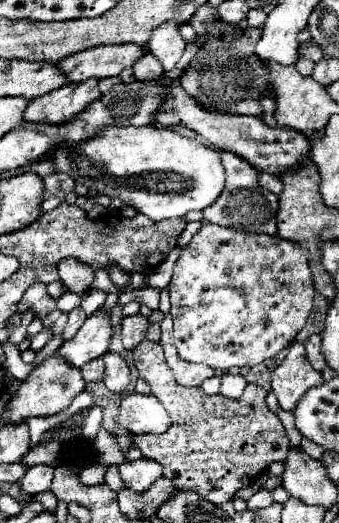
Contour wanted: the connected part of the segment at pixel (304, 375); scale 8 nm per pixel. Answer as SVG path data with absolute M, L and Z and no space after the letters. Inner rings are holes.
M301 343L289 345L287 357L271 375L271 391L277 395L283 411L295 411L303 393L311 387L319 387L321 383L323 377L309 365Z

